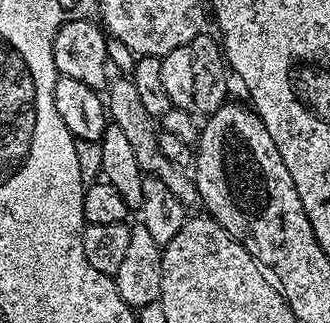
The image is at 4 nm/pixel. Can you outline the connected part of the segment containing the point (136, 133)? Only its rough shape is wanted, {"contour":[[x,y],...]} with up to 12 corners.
{"contour":[[112,77],[105,110],[144,175],[198,207],[194,177],[165,160],[156,119],[130,77]]}

